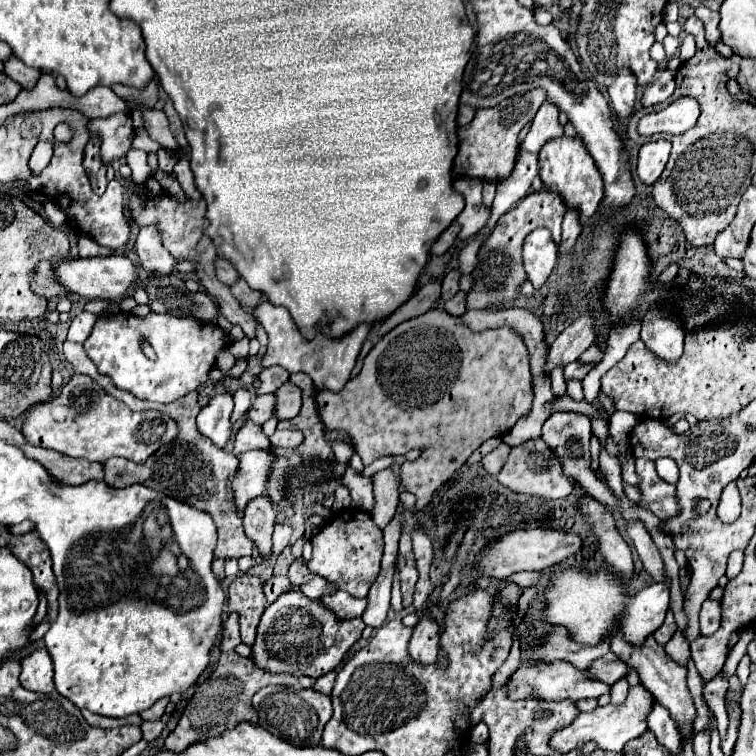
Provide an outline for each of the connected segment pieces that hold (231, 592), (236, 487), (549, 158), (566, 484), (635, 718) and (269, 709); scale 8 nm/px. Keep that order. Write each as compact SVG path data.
M239 575L227 589L227 613L239 615L241 641L245 645L253 645L259 619L265 611L265 595L261 587L261 579L255 575Z
M247 451L245 455L239 457L239 467L231 483L239 517L243 517L247 503L263 493L271 463L273 463L271 451Z
M557 137L539 149L539 177L549 191L557 191L567 207L581 211L581 223L589 223L603 199L603 179L581 137Z
M541 437L529 439L525 443L513 447L511 453L509 453L509 459L503 465L503 469L499 471L497 479L499 479L501 485L509 487L511 491L529 493L529 495L541 495L545 499L563 499L567 495L571 495L571 491L575 489L573 477L567 477L563 473L559 457L545 445L545 441Z
M635 685L635 687L629 687L629 693L627 693L627 699L619 705L605 705L605 707L597 707L589 713L579 713L575 717L575 721L565 727L565 729L559 729L551 735L549 739L549 745L559 753L569 753L573 749L581 749L585 743L593 741L595 747L603 749L603 751L621 751L623 745L629 741L629 739L635 739L637 735L641 735L643 731L647 731L645 727L645 715L649 713L649 707L653 707L653 699L651 699L651 693L643 687L643 685Z
M267 685L261 691L257 691L253 695L253 707L259 713L261 727L301 747L317 745L321 741L323 727L333 713L329 695L323 695L315 689L299 689L299 687L283 687L283 685Z

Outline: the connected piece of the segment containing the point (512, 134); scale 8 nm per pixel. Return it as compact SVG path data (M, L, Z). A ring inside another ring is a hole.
M537 87L521 95L513 95L489 109L477 109L475 119L459 127L459 153L453 165L453 177L475 177L485 181L505 181L515 167L515 157L519 153L517 137L519 131L535 117L537 109L547 99L545 89Z

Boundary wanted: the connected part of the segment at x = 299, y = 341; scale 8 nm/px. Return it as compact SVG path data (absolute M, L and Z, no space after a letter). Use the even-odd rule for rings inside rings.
M261 301L259 305L253 307L253 317L257 323L261 323L261 327L269 335L269 347L267 347L267 353L261 361L263 367L279 365L291 373L299 373L299 371L307 373L319 391L329 389L333 393L341 391L345 387L345 383L349 381L349 375L351 375L355 361L357 361L357 355L359 355L359 351L367 339L367 333L371 329L369 325L361 325L361 327L353 329L353 333L345 335L345 339L329 339L325 335L317 335L313 341L307 341L299 333L289 311L283 307L275 307L269 301Z

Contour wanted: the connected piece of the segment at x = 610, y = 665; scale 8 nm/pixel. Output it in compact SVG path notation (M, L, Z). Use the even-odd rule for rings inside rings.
M611 651L605 653L603 657L595 659L589 667L587 667L587 677L593 681L601 681L607 685L613 685L617 679L621 679L623 675L629 673L629 665L621 663Z

